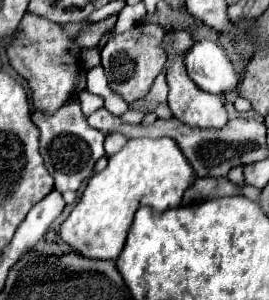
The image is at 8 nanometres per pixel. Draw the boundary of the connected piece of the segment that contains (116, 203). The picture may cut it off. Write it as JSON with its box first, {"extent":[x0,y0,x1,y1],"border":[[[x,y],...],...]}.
{"extent":[58,138,194,260],"border":[[[172,138],[128,140],[120,152],[108,158],[108,166],[88,180],[80,202],[58,230],[60,238],[86,258],[116,260],[124,248],[134,212],[140,206],[160,212],[180,206],[180,200],[192,180],[194,170]]]}

